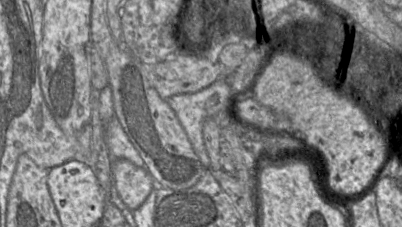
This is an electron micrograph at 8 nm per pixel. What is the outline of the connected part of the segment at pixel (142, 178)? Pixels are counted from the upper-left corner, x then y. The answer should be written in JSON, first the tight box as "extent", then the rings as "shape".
{"extent":[112,159,158,211],"shape":[[[126,159],[113,160],[112,176],[117,194],[131,211],[139,208],[158,187],[144,167]]]}

